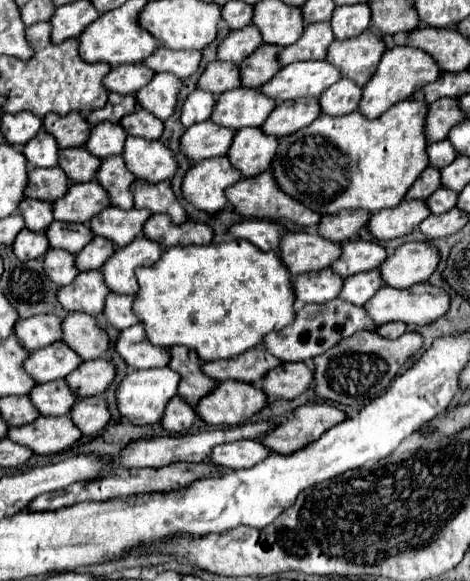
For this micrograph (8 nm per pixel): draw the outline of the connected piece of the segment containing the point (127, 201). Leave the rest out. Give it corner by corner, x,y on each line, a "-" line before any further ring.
112,155
102,161
102,169
96,173
96,181
104,185
114,205
120,209
134,207
134,197
130,191
130,185
134,183
134,175
126,169
122,155

